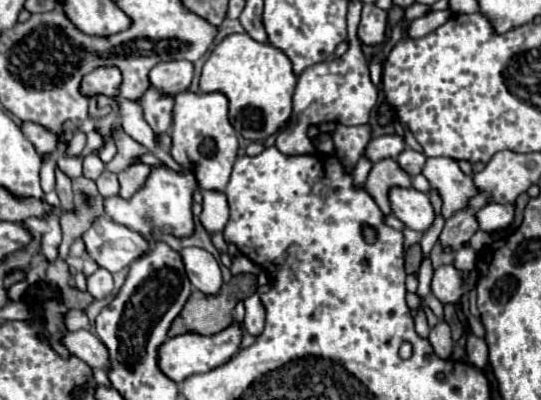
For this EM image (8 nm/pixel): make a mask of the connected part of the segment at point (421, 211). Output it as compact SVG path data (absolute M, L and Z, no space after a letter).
M393 188L389 192L393 214L405 222L407 228L427 232L435 220L435 208L427 194L415 188Z

